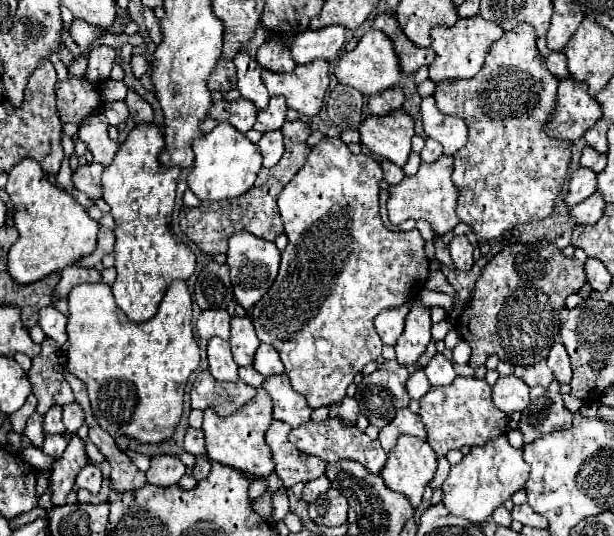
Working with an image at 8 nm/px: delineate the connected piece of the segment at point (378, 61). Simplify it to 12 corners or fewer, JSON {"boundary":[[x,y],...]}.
{"boundary":[[368,30],[334,68],[364,96],[402,80],[392,40]]}

